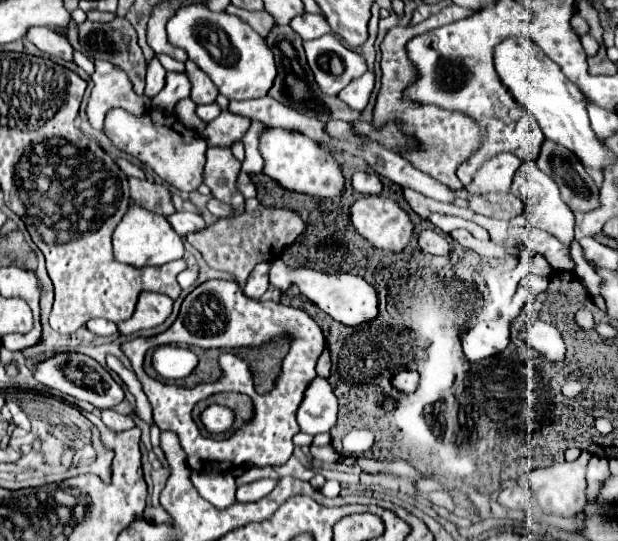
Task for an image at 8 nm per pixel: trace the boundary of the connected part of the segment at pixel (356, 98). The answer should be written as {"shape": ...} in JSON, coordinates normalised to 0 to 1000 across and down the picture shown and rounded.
{"shape":[[[591,133],[584,144],[571,148],[561,163],[555,163],[555,170],[549,170],[549,181],[571,203],[587,203],[597,192],[604,163],[607,163],[607,137]]]}

